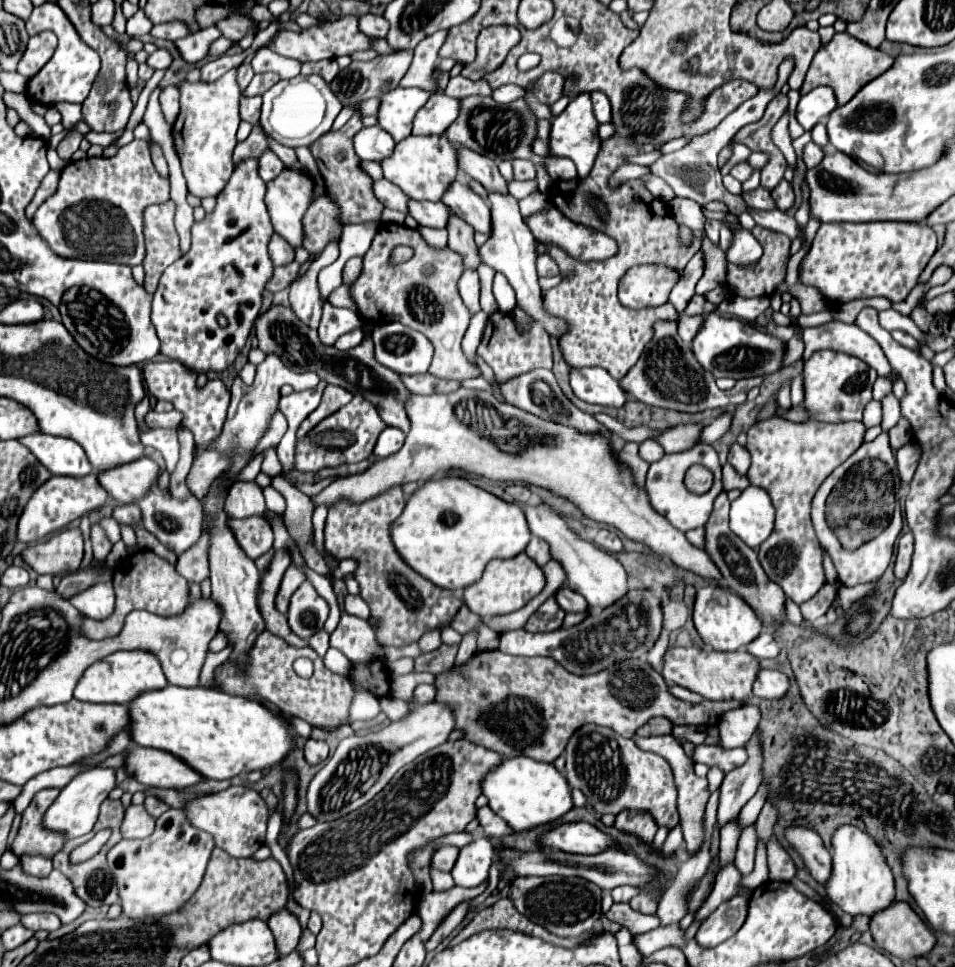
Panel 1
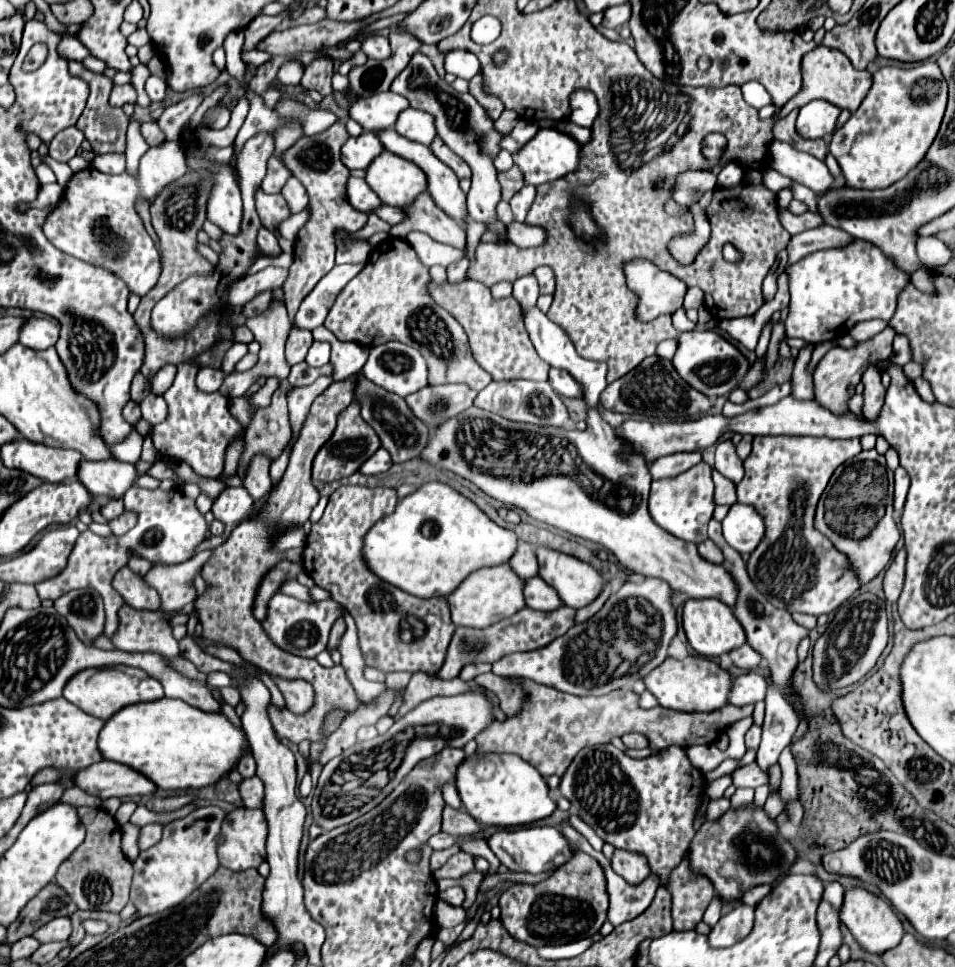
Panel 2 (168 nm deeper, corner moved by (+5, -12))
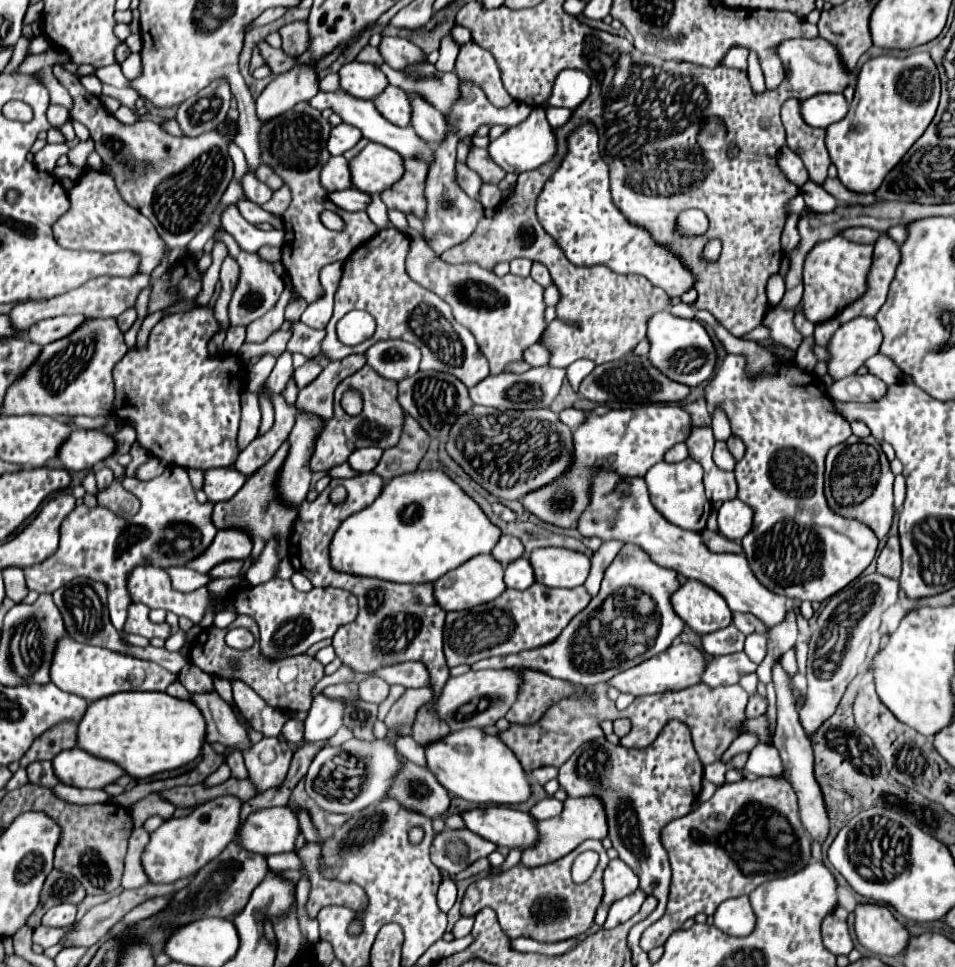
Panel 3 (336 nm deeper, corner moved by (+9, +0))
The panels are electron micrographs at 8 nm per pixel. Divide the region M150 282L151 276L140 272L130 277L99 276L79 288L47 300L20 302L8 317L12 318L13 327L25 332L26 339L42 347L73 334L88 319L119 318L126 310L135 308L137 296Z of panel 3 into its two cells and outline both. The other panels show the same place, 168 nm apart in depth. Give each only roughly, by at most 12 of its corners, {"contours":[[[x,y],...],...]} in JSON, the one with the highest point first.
{"contours":[[[99,276],[8,317],[24,332],[64,315],[116,319],[135,308],[151,276]],[[83,314],[46,318],[25,337],[42,347],[73,334]]]}

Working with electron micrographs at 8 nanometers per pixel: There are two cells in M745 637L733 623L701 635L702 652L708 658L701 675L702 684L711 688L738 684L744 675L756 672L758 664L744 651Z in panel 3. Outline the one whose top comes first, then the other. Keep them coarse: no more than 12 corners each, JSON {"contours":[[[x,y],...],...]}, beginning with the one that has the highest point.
{"contours":[[[731,623],[701,635],[707,658],[744,651],[745,637]],[[745,651],[710,657],[701,683],[711,688],[738,684],[756,672]]]}

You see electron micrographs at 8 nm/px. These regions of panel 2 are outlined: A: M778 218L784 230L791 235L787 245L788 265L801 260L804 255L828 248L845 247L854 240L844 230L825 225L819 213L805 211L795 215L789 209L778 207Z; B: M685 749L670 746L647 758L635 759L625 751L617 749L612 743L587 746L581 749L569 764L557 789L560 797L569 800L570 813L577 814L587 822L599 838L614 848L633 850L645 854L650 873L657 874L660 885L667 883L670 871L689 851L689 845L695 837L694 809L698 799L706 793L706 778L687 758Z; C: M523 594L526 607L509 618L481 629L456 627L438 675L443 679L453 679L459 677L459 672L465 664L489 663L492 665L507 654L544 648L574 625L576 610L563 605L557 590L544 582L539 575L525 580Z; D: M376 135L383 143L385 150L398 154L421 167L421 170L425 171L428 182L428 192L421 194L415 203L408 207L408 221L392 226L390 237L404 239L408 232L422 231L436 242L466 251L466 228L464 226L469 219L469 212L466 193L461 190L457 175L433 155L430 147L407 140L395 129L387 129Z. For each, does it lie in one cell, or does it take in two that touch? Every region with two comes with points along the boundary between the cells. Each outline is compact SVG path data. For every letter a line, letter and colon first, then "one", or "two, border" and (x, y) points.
A: two, border (823, 224), (807, 229), (791, 235)
B: one
C: two, border (563, 605), (551, 612), (526, 607)
D: two, border (428, 192), (429, 197), (439, 208), (463, 226)

